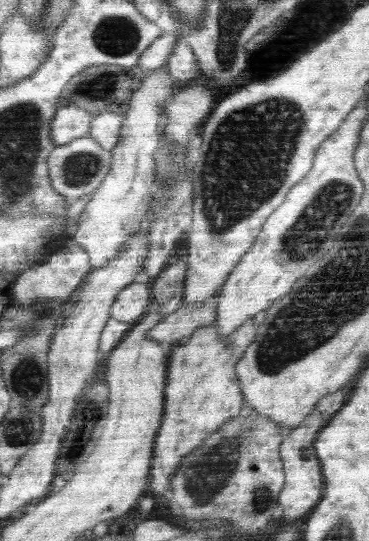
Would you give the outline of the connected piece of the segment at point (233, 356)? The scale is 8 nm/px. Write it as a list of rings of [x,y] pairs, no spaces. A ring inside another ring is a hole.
[[[251,318],[239,329],[221,337],[213,322],[201,330],[193,331],[186,340],[172,346],[164,424],[157,436],[157,449],[153,456],[151,476],[153,498],[169,491],[169,481],[185,455],[201,446],[201,443],[212,436],[227,420],[240,414],[241,407],[244,406],[244,392],[236,366],[244,358],[244,352],[248,350],[253,340],[256,340],[257,330],[258,327]]]

